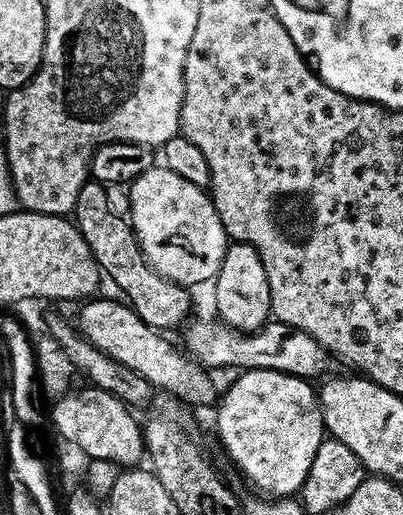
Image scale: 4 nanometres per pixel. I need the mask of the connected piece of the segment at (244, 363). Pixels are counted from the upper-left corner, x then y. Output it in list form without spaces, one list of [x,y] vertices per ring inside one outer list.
[[[217,318],[193,320],[191,319],[185,325],[187,328],[184,348],[207,370],[215,370],[214,368],[238,368],[237,370],[267,368],[289,376],[303,378],[315,378],[314,376],[322,378],[327,375],[328,353],[326,348],[320,346],[320,342],[316,342],[316,338],[312,338],[292,326],[267,322],[256,332],[237,332],[235,328],[229,328]]]

